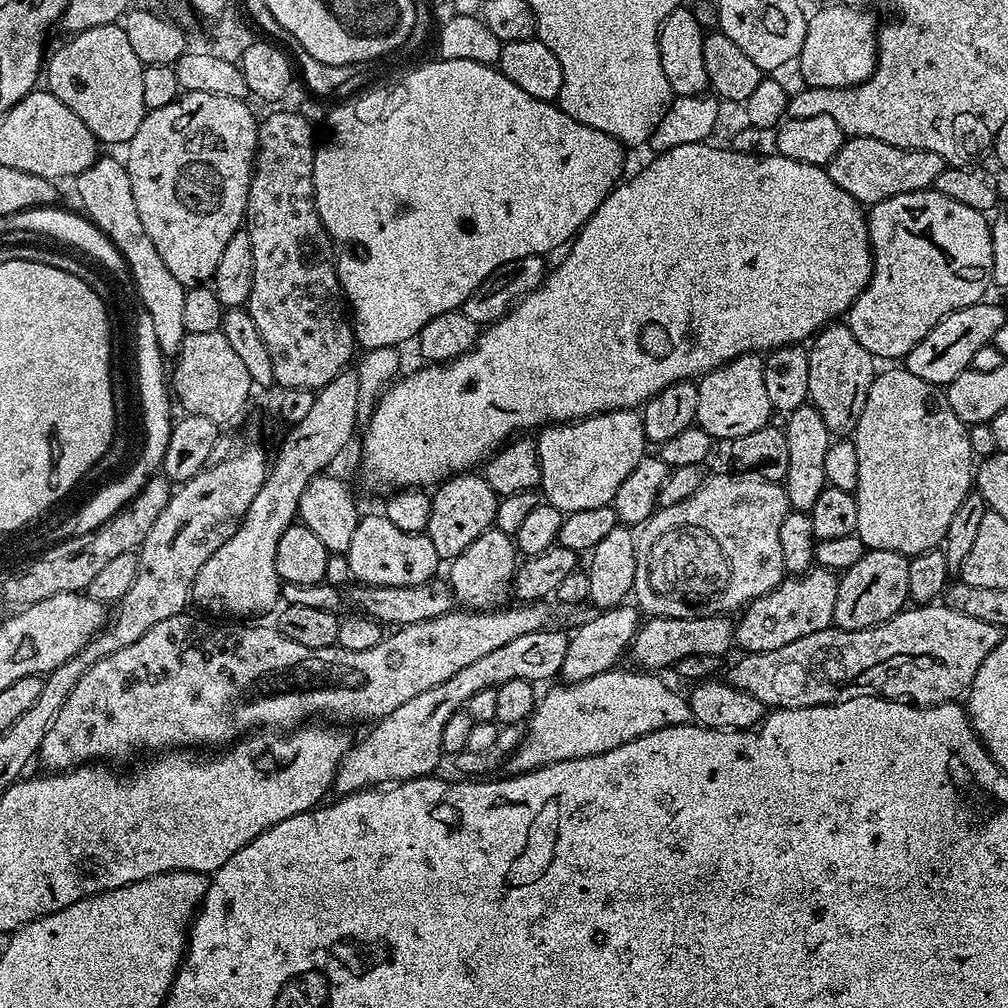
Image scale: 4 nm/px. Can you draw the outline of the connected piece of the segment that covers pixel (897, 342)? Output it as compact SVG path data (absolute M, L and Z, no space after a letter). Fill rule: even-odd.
M925 190L922 192L911 192L910 194L894 194L894 198L886 198L882 202L871 205L867 209L868 217L868 237L872 243L872 277L870 282L862 290L862 294L858 294L858 298L854 301L851 308L846 313L846 323L848 329L854 334L854 338L858 338L861 346L867 350L874 358L879 358L884 362L896 362L899 358L907 357L910 350L914 350L914 346L918 346L918 342L922 342L922 338L926 338L926 334L930 334L930 330L934 330L934 326L938 326L938 322L942 322L942 318L946 318L954 310L962 310L971 304L979 304L985 299L984 296L990 289L992 284L992 230L990 220L985 213L978 210L970 210L970 206L962 206L962 202L954 202L954 198L946 198L946 194L935 190Z

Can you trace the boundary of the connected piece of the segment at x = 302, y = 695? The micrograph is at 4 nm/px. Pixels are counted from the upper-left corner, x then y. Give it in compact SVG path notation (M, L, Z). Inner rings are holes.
M520 602L515 606L517 608L510 608L511 606L505 607L503 610L453 610L442 614L438 618L430 618L426 622L414 622L413 624L406 624L395 629L396 632L393 636L385 635L381 638L377 644L374 645L370 650L346 650L339 646L333 646L331 648L311 648L310 646L302 646L299 642L290 642L290 638L286 638L280 632L280 629L275 626L269 626L267 628L264 624L256 624L260 622L220 622L224 624L211 624L208 619L203 615L200 616L188 616L187 611L179 612L174 618L166 618L166 622L158 622L158 626L150 626L150 630L146 630L146 634L142 634L142 638L138 638L138 642L134 642L134 646L126 646L122 650L118 650L114 654L110 654L106 658L102 658L98 662L94 662L94 666L90 666L90 670L86 670L82 674L82 678L78 678L78 682L74 686L74 690L70 690L70 694L66 698L66 702L62 702L62 706L58 710L58 714L54 718L54 722L50 726L50 730L46 730L46 736L42 738L42 744L38 753L39 763L44 763L48 770L71 770L81 764L87 764L89 762L116 762L112 760L124 760L127 756L132 756L135 752L148 752L144 754L160 754L165 750L216 750L221 746L231 745L233 742L241 739L245 734L255 733L257 730L291 730L297 726L303 725L311 716L329 716L329 721L335 722L340 726L349 726L355 720L368 720L367 722L375 722L381 720L386 714L394 714L394 710L398 710L398 706L402 706L406 702L410 702L410 698L415 698L416 695L422 694L422 690L430 690L430 686L438 686L438 682L446 682L446 678L454 678L454 674L458 674L458 670L462 670L466 666L470 666L474 662L478 662L478 658L483 658L485 654L491 654L493 650L498 650L498 646L506 646L506 642L514 642L514 638L522 638L522 634L534 634L535 632L543 632L549 627L548 624L552 620L552 612L547 608L547 603L544 602Z

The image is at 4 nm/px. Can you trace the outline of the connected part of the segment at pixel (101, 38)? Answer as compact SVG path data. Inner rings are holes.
M119 23L94 26L75 33L46 60L47 91L70 106L101 145L127 145L138 134L146 109L142 102L142 74L146 65L130 47Z

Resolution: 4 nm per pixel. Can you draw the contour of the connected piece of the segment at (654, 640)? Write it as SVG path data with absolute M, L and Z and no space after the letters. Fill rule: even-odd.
M727 615L695 616L694 618L670 618L653 616L641 623L639 631L632 640L630 656L637 660L644 670L671 669L680 659L694 654L724 656L727 648L734 644L734 624Z

